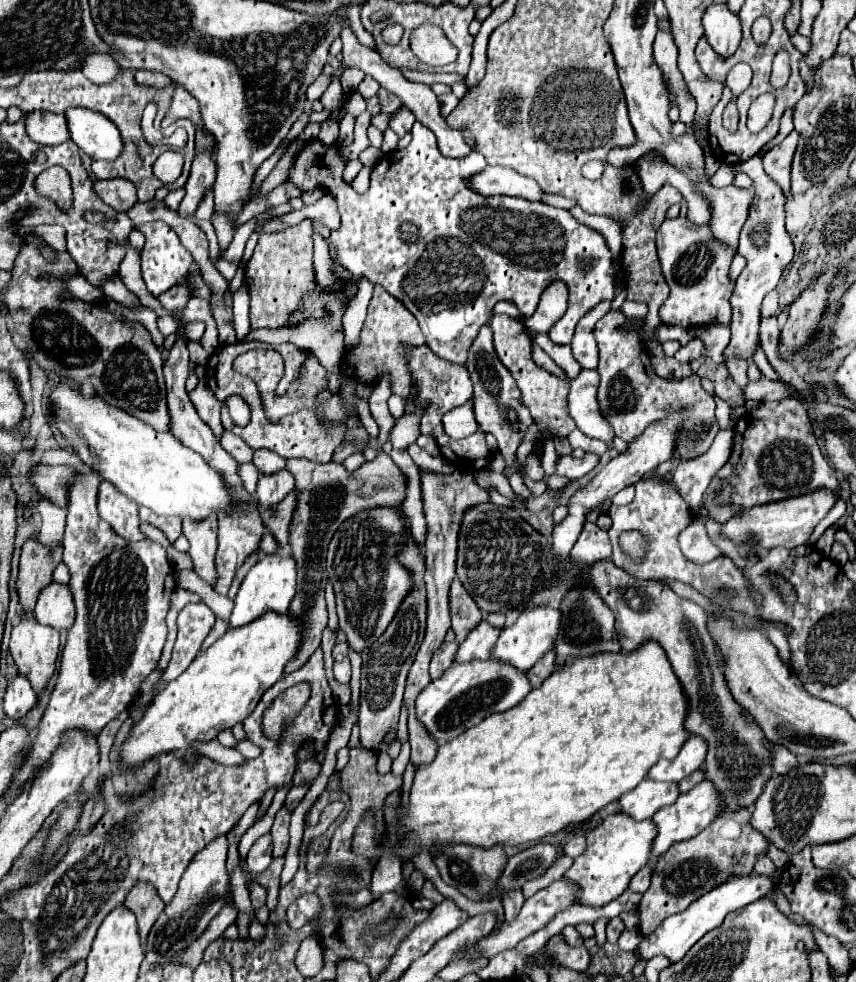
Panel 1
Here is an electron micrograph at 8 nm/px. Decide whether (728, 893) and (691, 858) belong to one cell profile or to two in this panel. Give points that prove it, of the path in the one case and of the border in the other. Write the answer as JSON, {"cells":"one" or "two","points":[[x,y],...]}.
{"cells":"two","points":[[653,932],[668,917],[683,913],[700,897],[716,890],[720,885],[726,883],[727,880],[731,880],[735,876],[751,876],[753,872]]}

